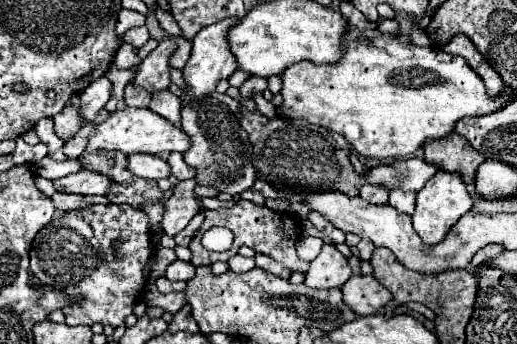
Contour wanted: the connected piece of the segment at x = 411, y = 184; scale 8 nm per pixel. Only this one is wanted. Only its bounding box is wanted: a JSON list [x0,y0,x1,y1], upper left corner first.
[364,157,438,193]

